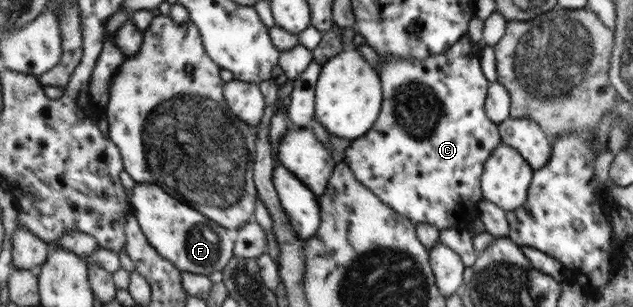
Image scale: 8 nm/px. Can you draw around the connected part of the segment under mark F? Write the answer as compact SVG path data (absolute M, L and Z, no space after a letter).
M137 183L131 192L129 206L150 245L180 271L210 276L229 264L234 241L227 234L227 229L215 221L211 222L204 214L182 203L168 191L157 185Z

